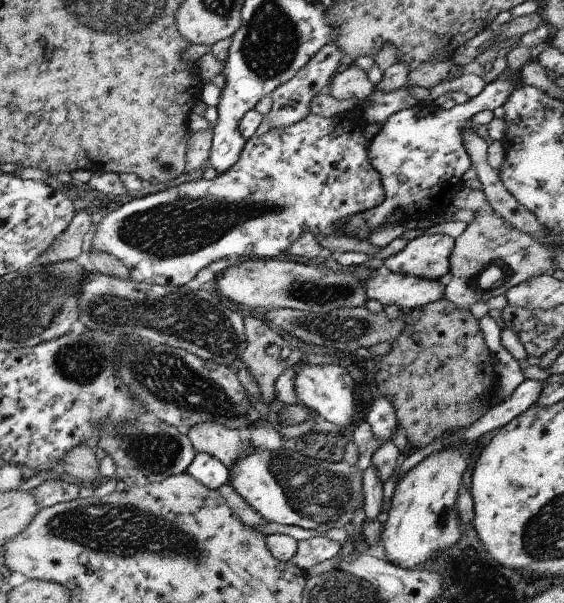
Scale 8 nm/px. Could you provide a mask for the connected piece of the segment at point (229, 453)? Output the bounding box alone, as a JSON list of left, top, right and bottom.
[186,422,253,475]

